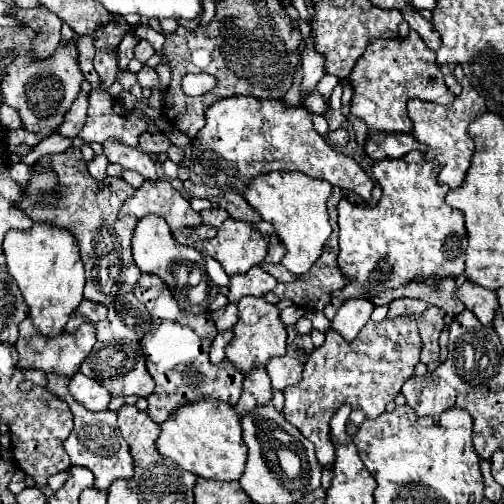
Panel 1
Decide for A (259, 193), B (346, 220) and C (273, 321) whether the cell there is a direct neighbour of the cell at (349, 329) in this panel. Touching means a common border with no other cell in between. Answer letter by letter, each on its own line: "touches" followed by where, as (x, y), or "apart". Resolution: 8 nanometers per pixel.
A: apart
B: touches (351, 297)
C: apart

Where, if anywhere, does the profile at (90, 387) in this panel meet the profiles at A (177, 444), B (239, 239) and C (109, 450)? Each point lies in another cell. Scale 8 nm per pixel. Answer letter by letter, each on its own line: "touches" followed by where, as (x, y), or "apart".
A: apart
B: apart
C: touches (79, 401)

